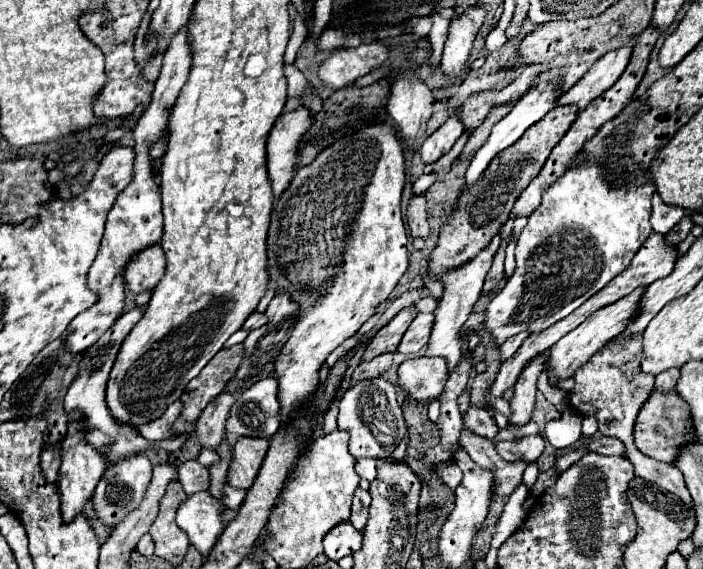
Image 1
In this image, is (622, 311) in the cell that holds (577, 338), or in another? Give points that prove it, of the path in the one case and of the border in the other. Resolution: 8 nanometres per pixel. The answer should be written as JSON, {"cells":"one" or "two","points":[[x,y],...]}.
{"cells":"one","points":[[601,321]]}

